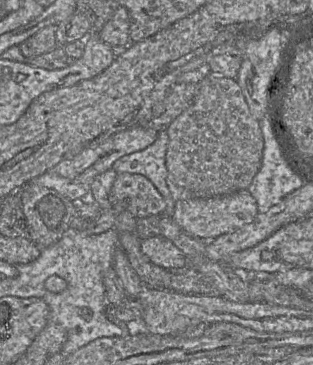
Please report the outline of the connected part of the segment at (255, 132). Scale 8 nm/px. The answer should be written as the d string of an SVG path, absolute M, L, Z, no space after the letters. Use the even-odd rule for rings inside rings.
M204 74L192 104L167 128L169 144L166 153L167 185L175 201L211 198L247 189L260 169L264 140L259 121L249 110L236 79Z

